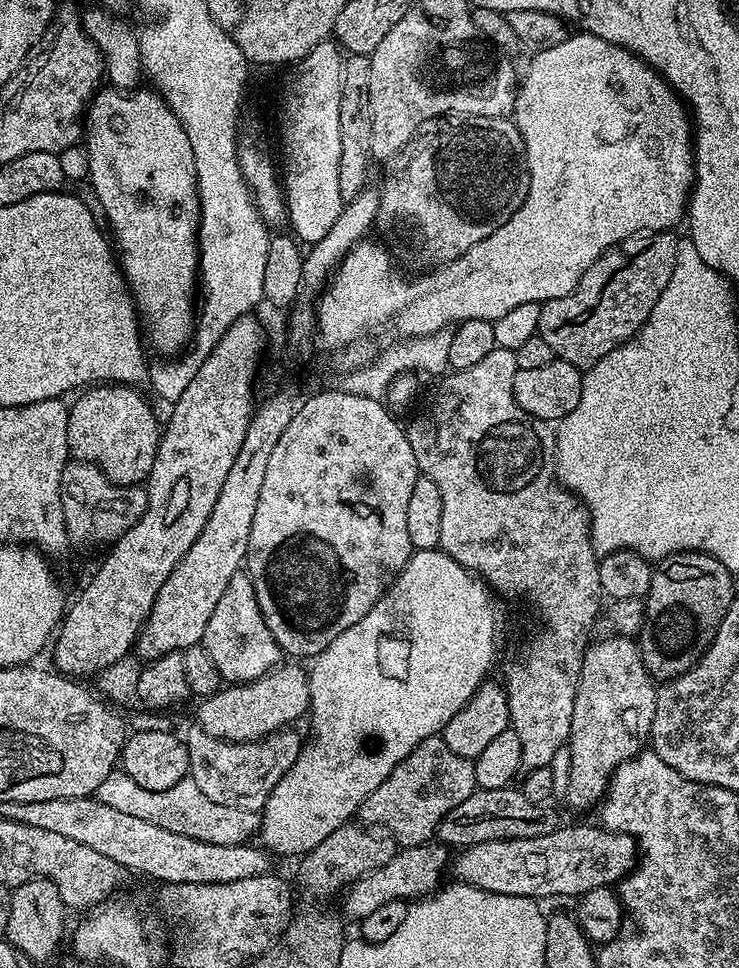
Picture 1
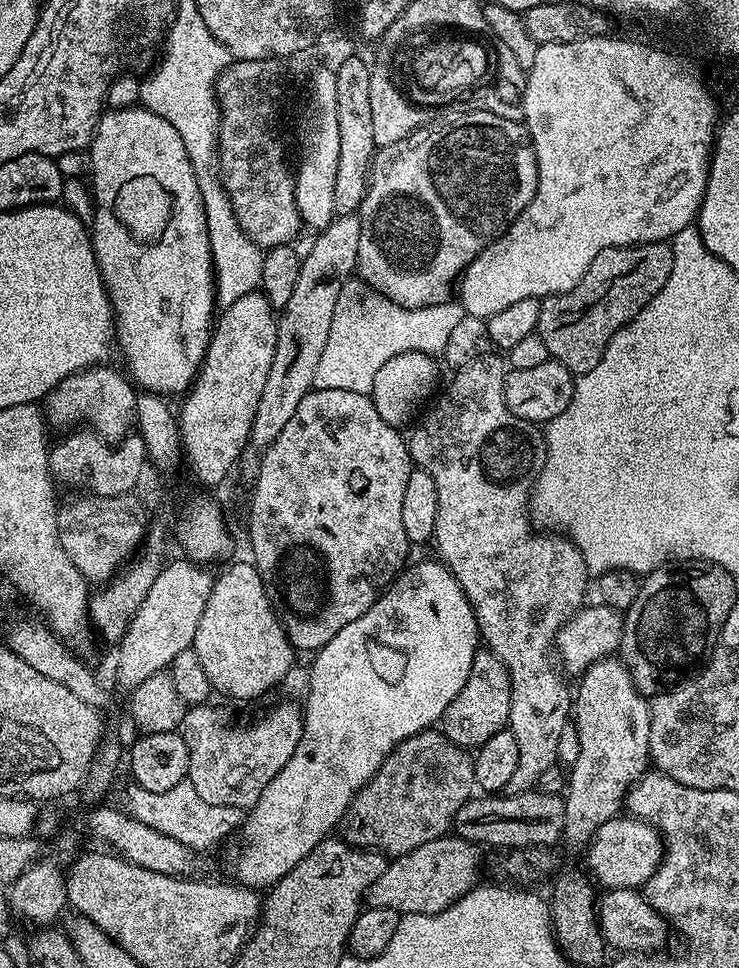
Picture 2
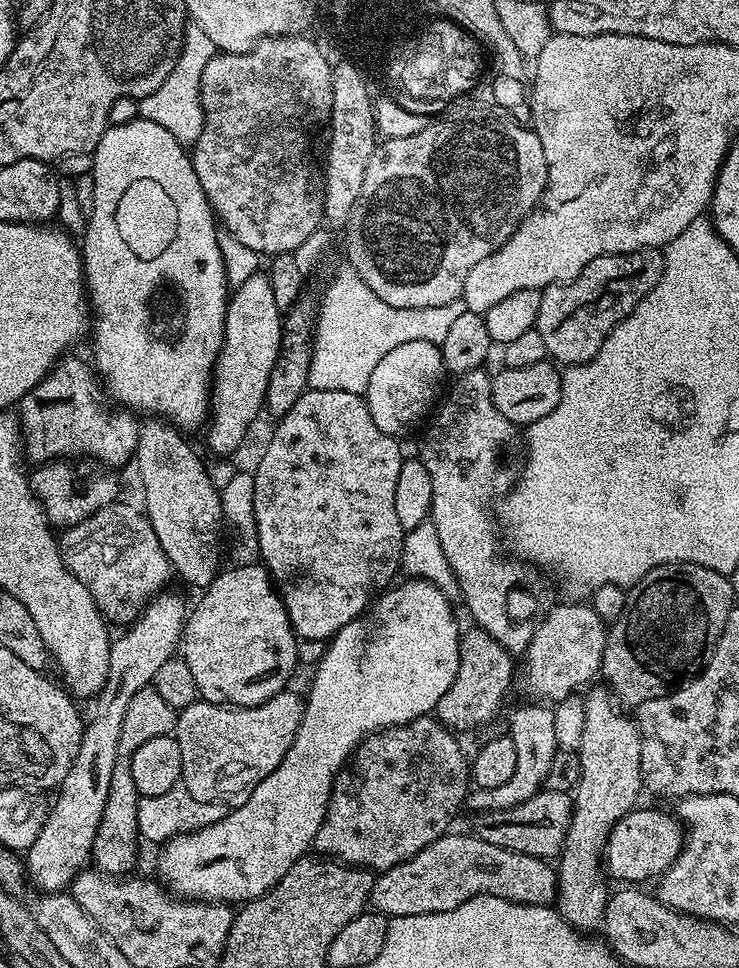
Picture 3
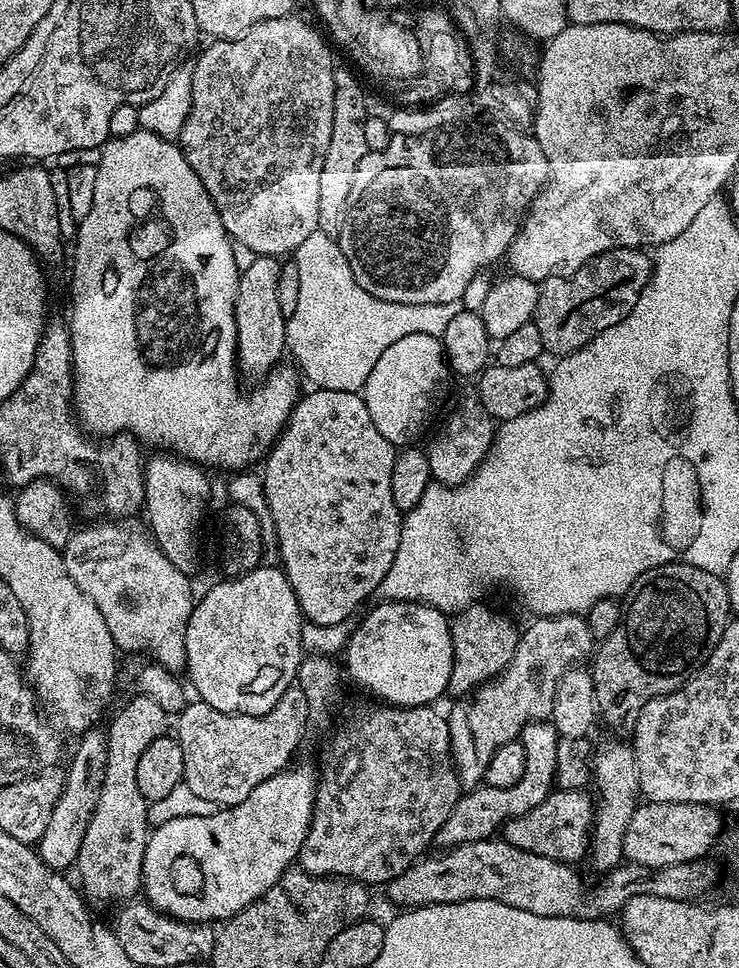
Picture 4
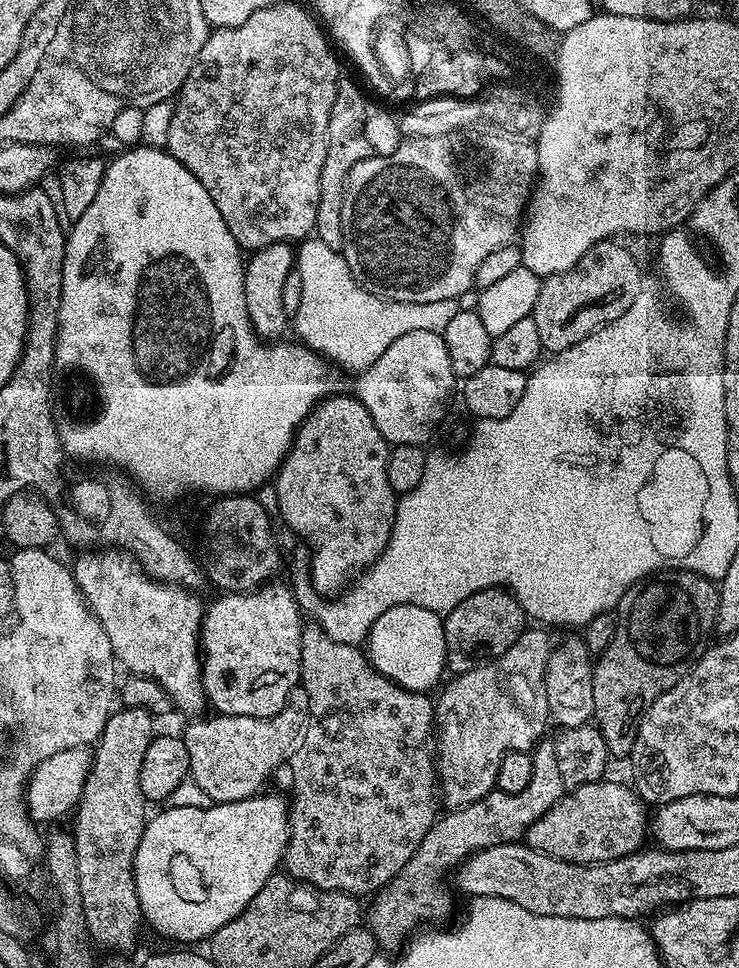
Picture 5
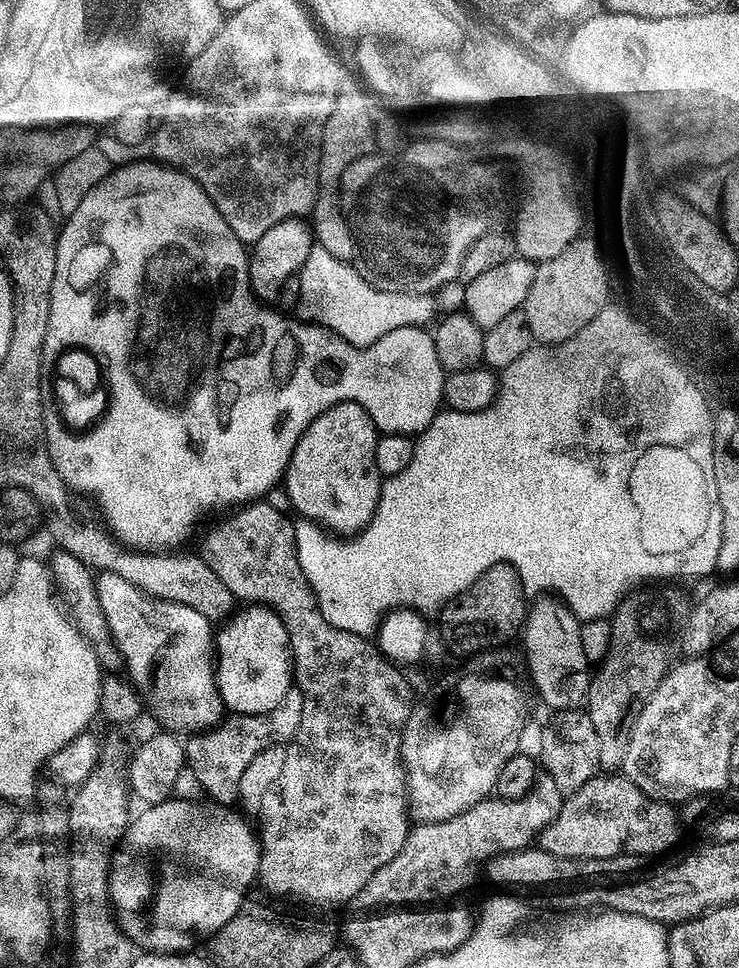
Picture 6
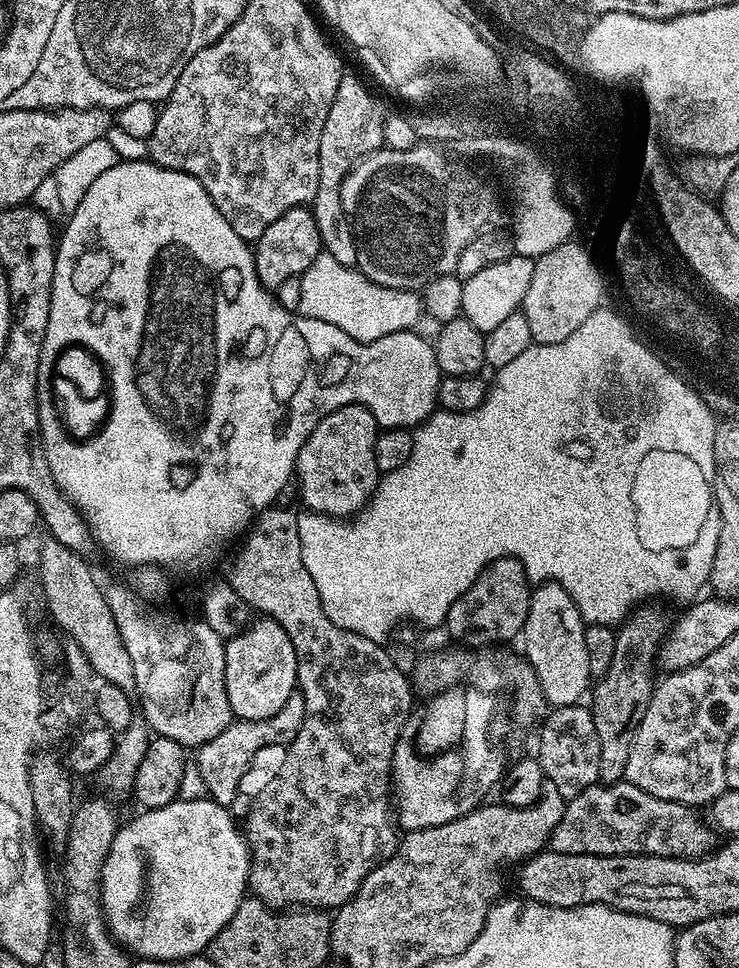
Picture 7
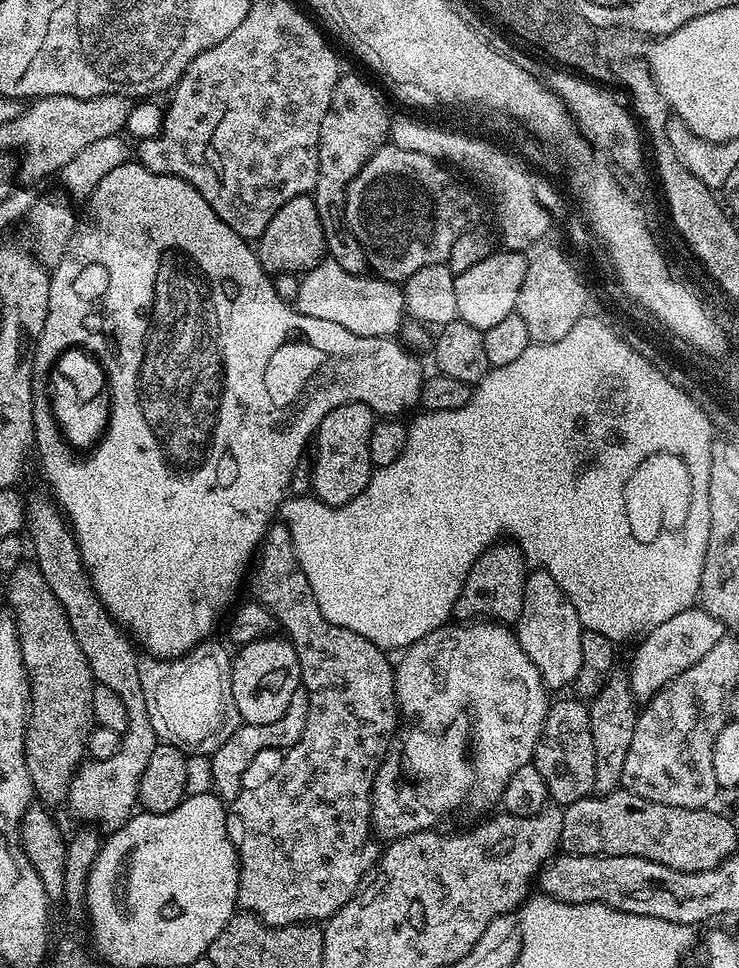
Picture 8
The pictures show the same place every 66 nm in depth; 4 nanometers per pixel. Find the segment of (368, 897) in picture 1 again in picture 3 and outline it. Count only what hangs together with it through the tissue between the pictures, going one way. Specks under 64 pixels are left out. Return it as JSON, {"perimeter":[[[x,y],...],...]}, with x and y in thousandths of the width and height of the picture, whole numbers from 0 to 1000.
{"perimeter":[[[641,862],[612,863],[595,864],[560,886],[513,902],[503,910],[502,937],[529,948],[614,940],[648,926],[685,928],[697,934],[746,935],[751,931],[754,898],[742,888],[668,874]]]}

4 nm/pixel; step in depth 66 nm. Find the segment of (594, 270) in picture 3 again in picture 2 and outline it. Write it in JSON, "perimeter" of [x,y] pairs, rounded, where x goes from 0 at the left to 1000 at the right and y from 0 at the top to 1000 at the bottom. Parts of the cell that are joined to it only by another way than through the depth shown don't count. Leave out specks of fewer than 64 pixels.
{"perimeter":[[[903,251],[854,252],[851,256],[815,258],[788,283],[782,295],[770,302],[755,302],[731,310],[731,323],[724,344],[739,353],[746,371],[783,386],[804,382],[831,345],[842,341],[901,295],[912,275]]]}

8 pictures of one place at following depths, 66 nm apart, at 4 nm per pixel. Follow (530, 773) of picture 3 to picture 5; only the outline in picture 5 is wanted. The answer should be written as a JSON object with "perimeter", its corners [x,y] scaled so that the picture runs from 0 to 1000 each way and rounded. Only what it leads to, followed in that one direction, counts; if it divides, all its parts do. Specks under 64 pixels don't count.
{"perimeter":[[[732,763],[719,774],[719,779],[720,799],[717,808],[712,808],[712,816],[701,820],[667,816],[654,826],[640,831],[629,830],[622,833],[628,835],[617,835],[602,843],[599,840],[576,866],[571,866],[555,890],[549,890],[540,903],[507,923],[505,930],[509,931],[503,939],[495,942],[495,958],[507,965],[510,976],[520,978],[521,975],[525,979],[535,975],[545,976],[570,957],[594,956],[590,954],[604,949],[612,942],[613,918],[609,913],[606,918],[601,908],[605,905],[608,908],[609,902],[621,897],[632,884],[640,884],[647,878],[702,869],[724,847],[733,845],[739,837],[756,829],[766,815],[760,800],[755,800],[755,783],[750,779],[747,764]]]}

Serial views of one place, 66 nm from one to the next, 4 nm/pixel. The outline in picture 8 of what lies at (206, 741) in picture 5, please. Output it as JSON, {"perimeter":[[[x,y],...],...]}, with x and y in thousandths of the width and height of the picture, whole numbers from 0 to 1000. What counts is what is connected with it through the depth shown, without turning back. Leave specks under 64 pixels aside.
{"perimeter":[[[409,709],[398,713],[398,721],[392,721],[392,729],[387,729],[387,738],[382,738],[382,742],[376,742],[376,746],[360,746],[359,748],[332,748],[326,747],[322,754],[317,754],[317,758],[311,758],[311,762],[306,762],[306,767],[300,767],[300,771],[295,771],[295,775],[286,778],[287,786],[287,814],[291,821],[296,822],[304,829],[313,829],[321,822],[327,813],[325,805],[330,802],[330,796],[340,791],[346,785],[350,777],[357,777],[361,773],[379,773],[378,775],[388,775],[405,767],[409,762],[409,754],[414,754],[414,738],[417,737],[417,715]]]}

